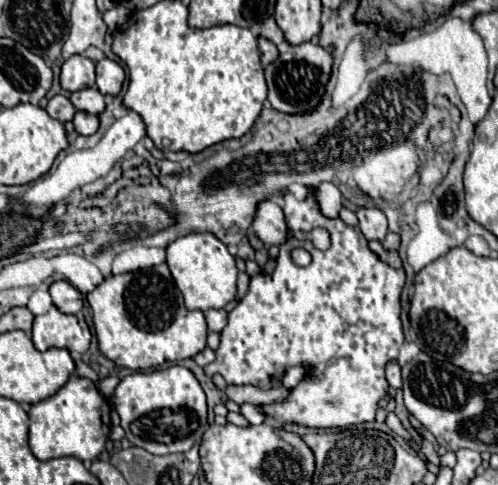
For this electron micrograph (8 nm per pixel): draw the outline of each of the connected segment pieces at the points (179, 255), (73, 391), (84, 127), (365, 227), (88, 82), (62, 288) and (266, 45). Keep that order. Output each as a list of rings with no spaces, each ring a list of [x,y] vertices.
[[[190,233],[174,239],[168,247],[168,267],[176,281],[176,287],[184,295],[184,303],[188,309],[222,309],[236,297],[236,263],[228,253],[226,245],[212,233]]]
[[[70,377],[52,397],[36,403],[28,411],[30,417],[30,449],[40,461],[54,457],[76,457],[80,461],[94,461],[106,445],[110,435],[110,405],[98,393],[96,385],[86,377]]]
[[[78,111],[74,115],[74,127],[80,135],[94,135],[98,131],[98,117],[96,115],[90,115],[90,113],[84,113],[84,111]]]
[[[360,207],[356,211],[358,219],[360,219],[360,231],[364,233],[364,237],[368,241],[372,239],[384,239],[388,233],[388,223],[386,223],[386,215],[378,209],[378,207]]]
[[[72,55],[62,65],[60,85],[66,91],[82,91],[82,89],[94,87],[96,85],[94,79],[96,79],[94,63],[84,55]]]
[[[56,281],[50,285],[50,295],[56,307],[60,307],[60,311],[64,313],[80,313],[82,305],[84,305],[84,297],[80,291],[76,291],[76,287],[72,287],[68,281]]]
[[[260,37],[258,39],[258,47],[260,47],[260,59],[262,59],[262,65],[268,67],[270,63],[274,63],[278,59],[278,49],[274,43],[270,43],[268,39]]]

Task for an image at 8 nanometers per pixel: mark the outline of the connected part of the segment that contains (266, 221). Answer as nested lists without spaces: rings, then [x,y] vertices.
[[[262,199],[258,203],[252,229],[264,245],[282,245],[288,239],[284,213],[272,199]]]

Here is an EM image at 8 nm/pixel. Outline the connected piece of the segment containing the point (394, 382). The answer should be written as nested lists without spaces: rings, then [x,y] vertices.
[[[388,363],[388,367],[386,367],[386,379],[388,379],[390,387],[394,387],[394,389],[402,389],[400,365],[398,365],[398,363]]]

